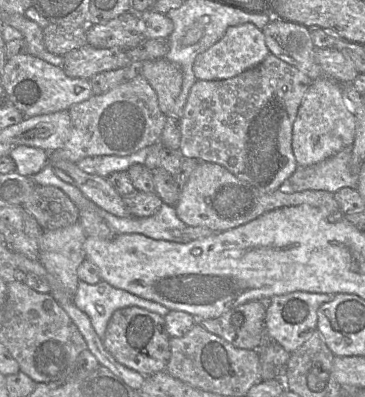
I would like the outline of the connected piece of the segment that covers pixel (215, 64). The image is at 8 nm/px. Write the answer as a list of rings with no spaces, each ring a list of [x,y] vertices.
[[[253,23],[231,26],[218,42],[195,58],[193,72],[197,80],[229,79],[257,66],[269,53],[263,31]]]

